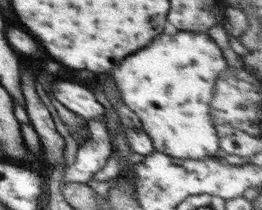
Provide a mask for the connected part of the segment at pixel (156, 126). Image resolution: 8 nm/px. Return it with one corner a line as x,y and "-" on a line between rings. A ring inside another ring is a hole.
179,31
173,36
159,34
149,46
127,56
111,74
123,102
137,115
155,151
199,160
219,152
219,135
209,106
215,84
227,66
221,49
209,34

